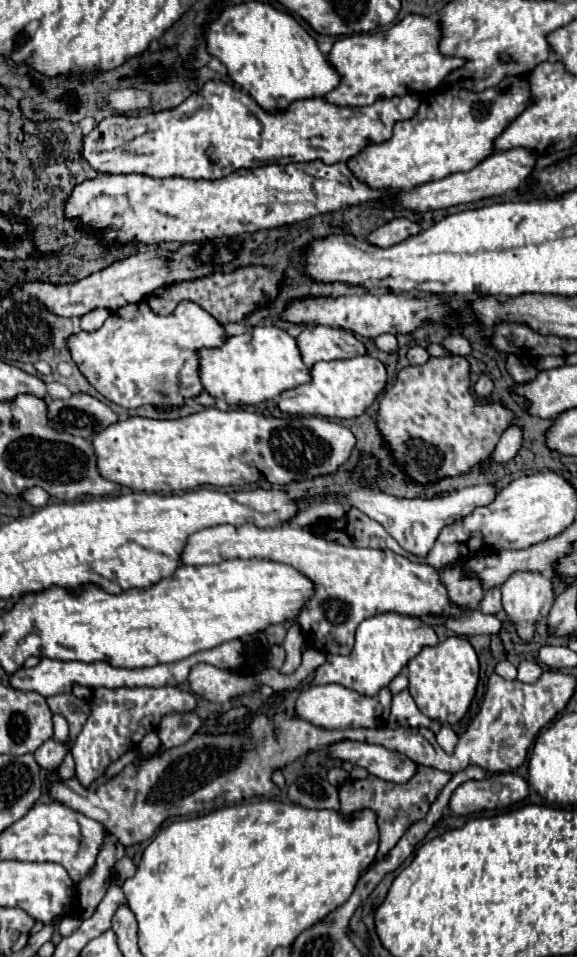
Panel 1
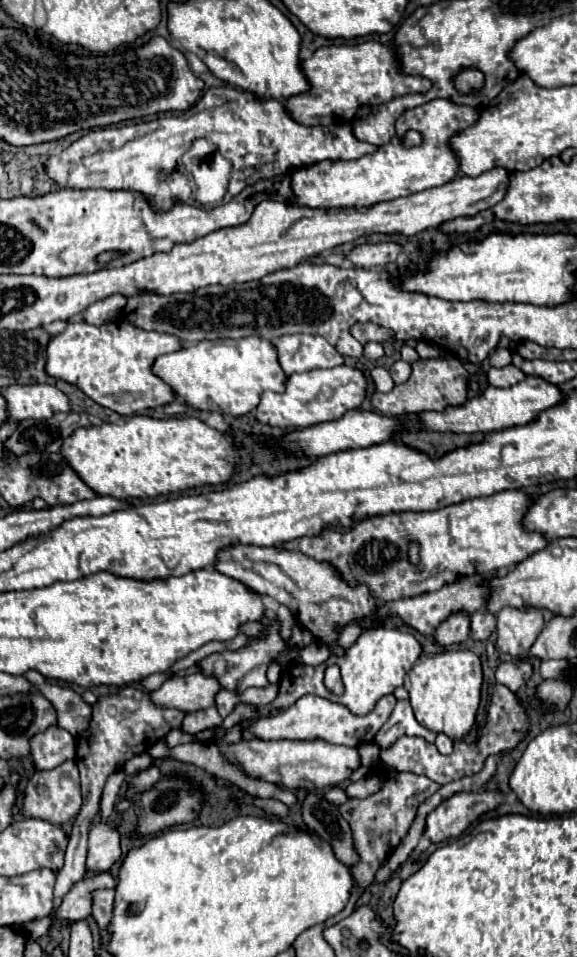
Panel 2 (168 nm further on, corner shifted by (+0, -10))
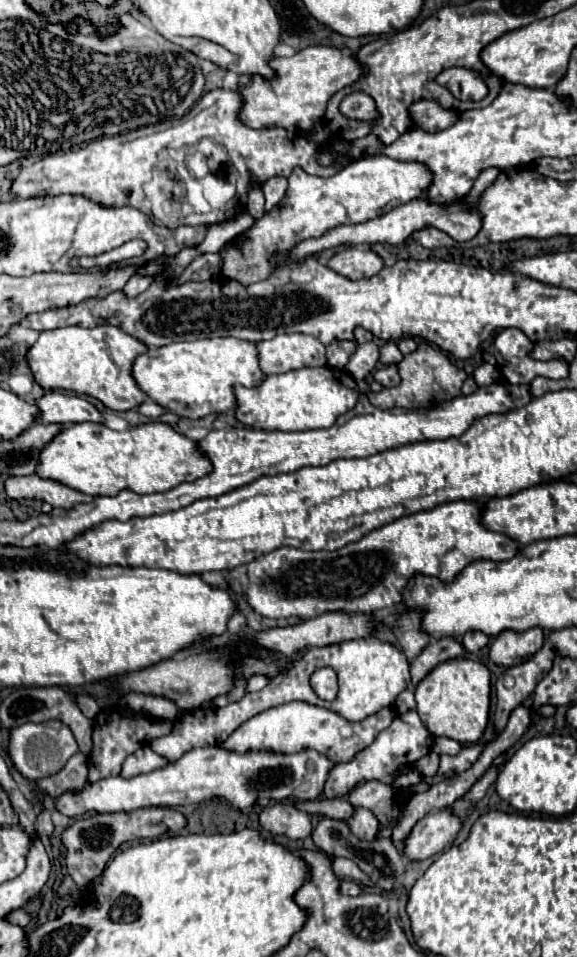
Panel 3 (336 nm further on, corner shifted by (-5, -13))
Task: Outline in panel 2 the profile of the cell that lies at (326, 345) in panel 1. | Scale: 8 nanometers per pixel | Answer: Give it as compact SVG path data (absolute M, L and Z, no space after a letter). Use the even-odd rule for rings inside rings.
M298 333L298 335L284 335L276 343L280 367L288 375L312 371L312 369L328 369L344 365L344 357L332 347L324 337Z

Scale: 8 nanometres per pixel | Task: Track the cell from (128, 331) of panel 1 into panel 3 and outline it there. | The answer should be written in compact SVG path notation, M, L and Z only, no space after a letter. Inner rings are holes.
M95 326L95 328L55 328L39 334L37 342L27 350L25 358L33 372L35 382L45 390L69 390L101 400L105 406L123 412L137 408L145 394L137 390L129 374L129 366L137 354L143 354L147 346L141 346L129 334L121 334L115 326Z

